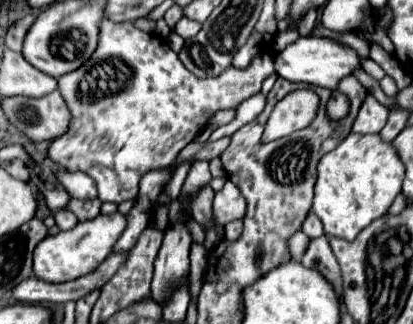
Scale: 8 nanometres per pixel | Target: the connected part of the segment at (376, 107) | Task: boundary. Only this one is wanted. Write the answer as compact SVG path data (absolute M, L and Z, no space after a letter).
M369 94L365 102L361 104L361 110L353 122L351 132L353 134L379 134L381 128L387 124L387 116L389 116L389 110Z

